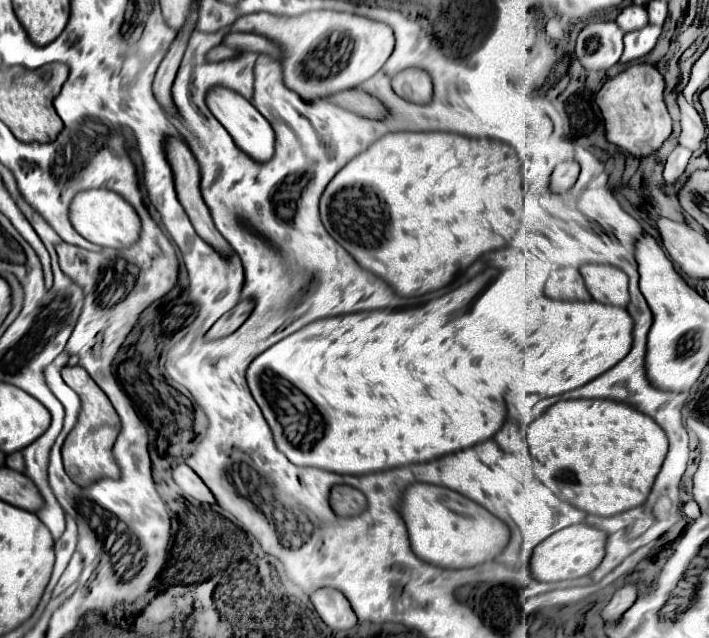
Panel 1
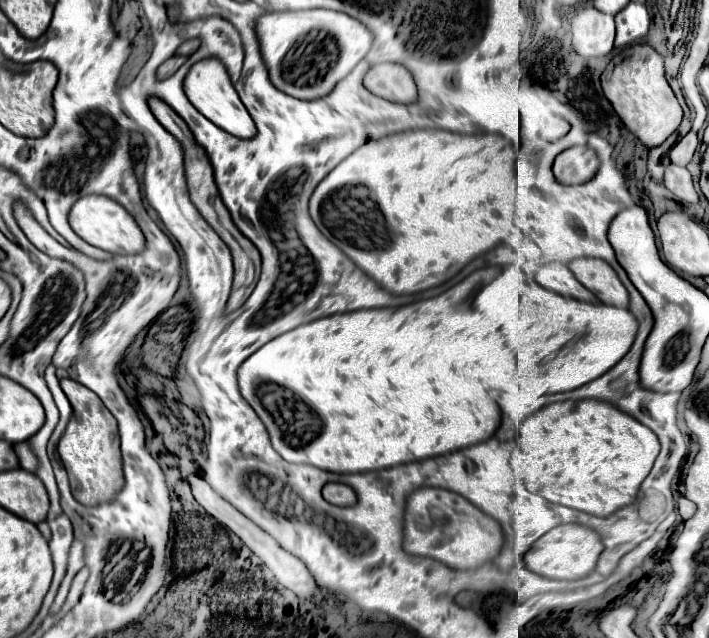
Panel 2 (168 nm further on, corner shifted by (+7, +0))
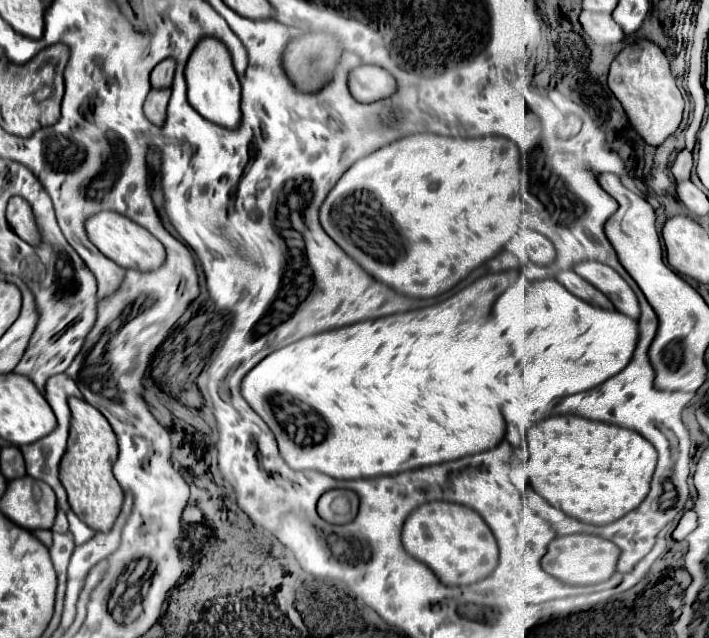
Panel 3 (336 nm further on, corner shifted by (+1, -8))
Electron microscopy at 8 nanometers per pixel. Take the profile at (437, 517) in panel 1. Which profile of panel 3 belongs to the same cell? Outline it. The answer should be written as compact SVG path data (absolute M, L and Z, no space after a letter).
M428 502L416 508L402 528L404 550L424 562L444 586L468 586L486 578L498 564L498 546L486 522L472 510L454 502Z

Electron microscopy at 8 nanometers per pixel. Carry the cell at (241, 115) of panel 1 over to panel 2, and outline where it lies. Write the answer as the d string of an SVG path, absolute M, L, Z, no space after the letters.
M210 58L210 60L202 60L196 66L190 68L188 76L184 78L184 92L188 96L188 100L194 104L194 108L198 112L202 112L210 122L214 122L218 128L226 130L228 134L242 138L242 140L252 140L256 136L256 124L250 118L246 106L242 104L242 100L238 98L226 68L220 64L220 60Z

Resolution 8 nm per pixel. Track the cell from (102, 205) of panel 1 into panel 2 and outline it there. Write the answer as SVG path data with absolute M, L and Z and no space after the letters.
M82 196L80 200L74 202L70 214L68 214L70 226L72 230L86 240L88 244L102 248L110 254L136 254L144 248L144 234L140 232L136 220L126 212L124 206L120 206L118 202L114 202L112 198L106 196Z

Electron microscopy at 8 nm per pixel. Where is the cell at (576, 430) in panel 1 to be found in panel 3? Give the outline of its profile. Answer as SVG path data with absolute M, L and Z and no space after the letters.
M550 416L526 432L530 486L550 506L586 524L608 524L634 510L650 490L656 448L640 434L582 416Z

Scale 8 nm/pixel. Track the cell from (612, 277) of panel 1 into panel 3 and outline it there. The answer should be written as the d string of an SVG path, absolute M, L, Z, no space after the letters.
M578 262L574 266L574 272L580 278L584 278L588 284L598 288L602 294L606 294L618 312L622 312L630 318L640 316L640 306L638 306L636 294L632 292L632 288L626 284L626 280L616 270L612 270L610 266L606 266L602 262Z

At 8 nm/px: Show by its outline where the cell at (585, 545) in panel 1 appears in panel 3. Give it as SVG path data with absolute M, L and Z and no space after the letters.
M570 534L570 536L556 536L550 546L548 552L542 558L542 568L562 580L564 584L572 584L572 586L590 586L590 584L600 584L606 582L614 572L616 572L616 562L620 556L620 548L602 538L602 536L594 536L594 534Z

